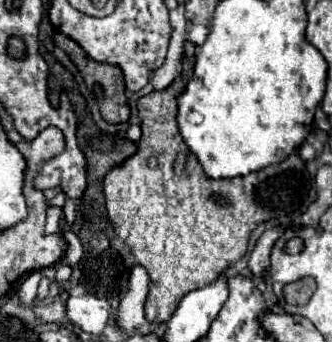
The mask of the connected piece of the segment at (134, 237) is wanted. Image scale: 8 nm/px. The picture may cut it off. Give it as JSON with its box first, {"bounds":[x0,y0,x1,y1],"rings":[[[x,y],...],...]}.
{"bounds":[103,43,315,323],"rings":[[[185,43],[185,45],[183,45],[183,73],[179,75],[179,79],[175,79],[167,89],[163,89],[163,91],[153,91],[153,93],[149,93],[149,95],[145,95],[145,97],[141,97],[141,99],[137,101],[139,119],[141,119],[141,131],[143,131],[141,141],[137,143],[137,153],[131,155],[123,165],[113,167],[113,169],[105,175],[105,179],[103,179],[103,193],[105,193],[107,217],[109,217],[111,225],[113,225],[113,231],[115,231],[115,235],[131,249],[131,267],[133,267],[133,265],[143,265],[143,267],[147,269],[147,273],[149,273],[151,285],[149,285],[149,295],[147,295],[147,301],[145,301],[145,319],[151,321],[151,323],[165,323],[165,321],[175,313],[175,309],[177,309],[177,305],[179,305],[179,301],[181,301],[181,297],[183,297],[185,293],[209,285],[209,283],[215,281],[229,265],[233,265],[235,261],[239,261],[239,259],[245,255],[245,251],[247,251],[247,243],[249,243],[251,231],[253,231],[259,223],[263,223],[263,221],[289,223],[293,217],[299,217],[299,215],[311,205],[311,201],[315,199],[315,181],[311,179],[311,175],[309,175],[309,171],[307,171],[307,167],[305,167],[305,161],[301,161],[301,157],[299,157],[297,151],[295,151],[293,155],[289,155],[285,161],[281,161],[281,163],[277,163],[277,165],[269,165],[269,167],[265,167],[265,169],[261,169],[261,171],[249,173],[249,175],[245,175],[245,177],[217,179],[217,181],[205,177],[199,161],[197,161],[197,159],[191,155],[191,151],[185,147],[185,143],[183,143],[183,139],[181,139],[181,135],[179,135],[179,129],[177,129],[177,121],[175,121],[175,115],[177,115],[177,95],[185,89],[187,77],[189,77],[189,73],[193,71],[193,65],[195,65],[195,45],[193,45],[193,43]]]}

